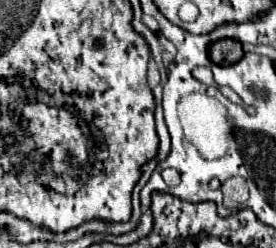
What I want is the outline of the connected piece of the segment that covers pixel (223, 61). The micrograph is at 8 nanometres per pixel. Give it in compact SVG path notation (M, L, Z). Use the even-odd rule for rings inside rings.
M226 38L226 40L212 42L210 50L208 50L208 56L218 66L230 66L230 64L238 62L244 56L244 50L242 50L240 42Z

